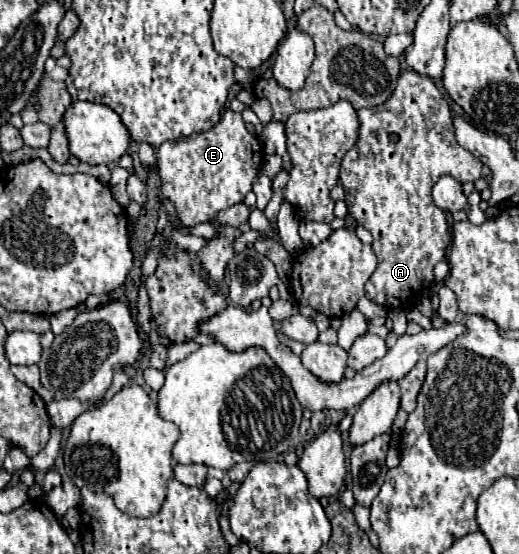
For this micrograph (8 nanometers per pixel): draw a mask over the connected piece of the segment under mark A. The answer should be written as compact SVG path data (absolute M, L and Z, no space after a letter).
M404 71L398 79L398 87L392 97L378 107L358 111L358 141L344 155L340 167L340 183L346 191L346 205L358 225L368 229L374 237L372 251L378 257L378 269L366 283L366 297L386 309L410 309L420 299L424 287L436 285L434 265L446 255L446 247L452 241L450 223L446 213L432 203L432 185L442 175L452 175L458 181L478 181L482 163L470 151L460 147L454 137L452 111L444 101L434 81L416 71Z

